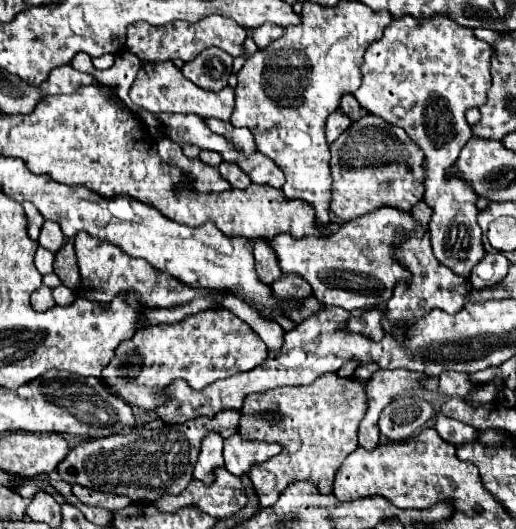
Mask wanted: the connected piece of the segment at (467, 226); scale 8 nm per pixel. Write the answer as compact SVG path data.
M402 17L398 21L392 21L388 29L384 29L384 35L380 41L374 41L368 45L364 53L362 63L362 85L354 93L356 101L362 109L366 109L370 115L378 115L384 121L402 127L412 141L424 151L426 155L426 195L424 201L432 207L432 221L430 221L430 237L432 237L432 251L434 257L448 269L452 269L456 275L468 279L470 269L484 257L482 247L482 231L476 221L478 209L476 209L476 193L468 189L468 185L458 177L448 177L448 167L454 165L456 157L460 155L460 149L470 141L472 131L470 125L464 119L466 109L480 107L486 101L486 93L490 89L490 57L492 49L486 41L478 41L474 37L472 29L466 29L458 25L456 21L448 17L432 17L432 19L412 19Z

